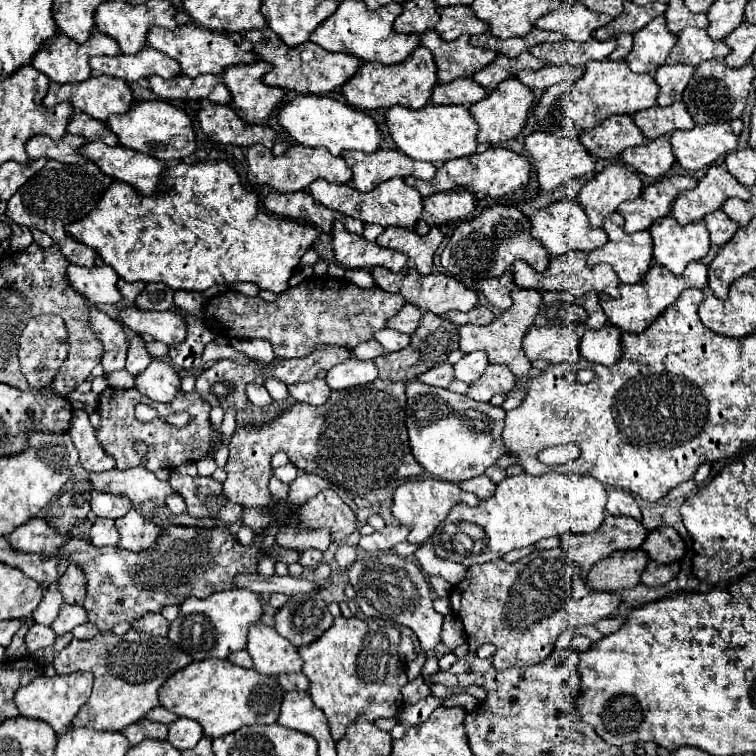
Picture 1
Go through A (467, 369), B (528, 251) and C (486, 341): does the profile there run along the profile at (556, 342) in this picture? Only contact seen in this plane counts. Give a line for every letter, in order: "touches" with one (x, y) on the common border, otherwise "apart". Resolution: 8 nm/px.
A: apart
B: apart
C: touches (522, 345)

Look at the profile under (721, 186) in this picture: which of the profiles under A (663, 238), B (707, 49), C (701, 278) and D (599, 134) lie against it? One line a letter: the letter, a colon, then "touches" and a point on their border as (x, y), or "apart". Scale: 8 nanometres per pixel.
A: touches (682, 223)
B: apart
C: apart
D: apart

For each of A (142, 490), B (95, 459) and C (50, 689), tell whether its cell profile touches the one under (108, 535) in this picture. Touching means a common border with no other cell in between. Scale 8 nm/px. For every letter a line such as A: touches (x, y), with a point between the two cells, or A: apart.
A: apart
B: apart
C: apart

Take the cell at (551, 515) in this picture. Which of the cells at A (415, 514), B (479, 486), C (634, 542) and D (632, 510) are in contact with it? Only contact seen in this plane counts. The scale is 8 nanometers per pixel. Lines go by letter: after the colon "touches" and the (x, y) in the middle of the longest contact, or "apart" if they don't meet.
A: touches (449, 511)
B: touches (492, 495)
C: touches (577, 533)
D: touches (606, 501)

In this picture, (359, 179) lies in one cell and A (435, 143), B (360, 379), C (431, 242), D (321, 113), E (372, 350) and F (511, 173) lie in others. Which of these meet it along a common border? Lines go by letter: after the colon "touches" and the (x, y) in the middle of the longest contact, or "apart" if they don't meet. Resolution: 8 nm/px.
A: touches (416, 159)
B: apart
C: apart
D: touches (361, 151)
E: apart
F: touches (421, 178)

